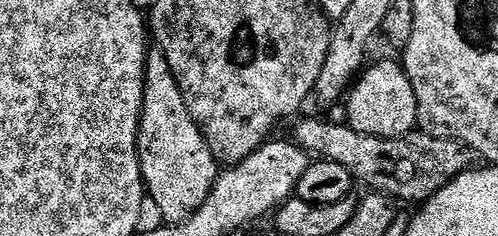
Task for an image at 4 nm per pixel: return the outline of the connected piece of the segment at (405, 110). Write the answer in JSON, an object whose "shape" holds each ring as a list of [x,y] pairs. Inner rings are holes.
{"shape":[[[397,60],[381,61],[378,65],[371,65],[356,80],[348,94],[347,124],[355,132],[368,137],[404,137],[406,133],[414,132],[419,125],[417,100],[411,87],[411,79],[405,73],[404,64]]]}

